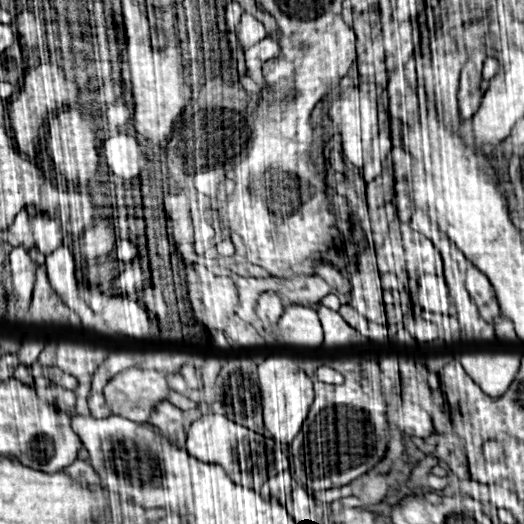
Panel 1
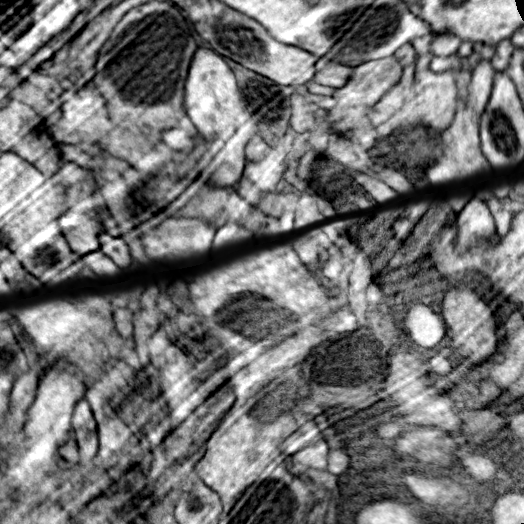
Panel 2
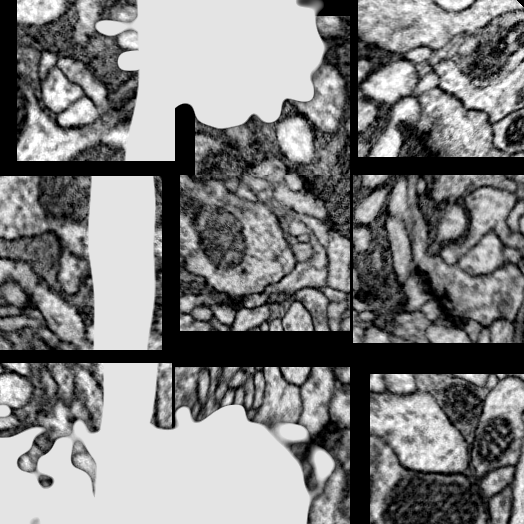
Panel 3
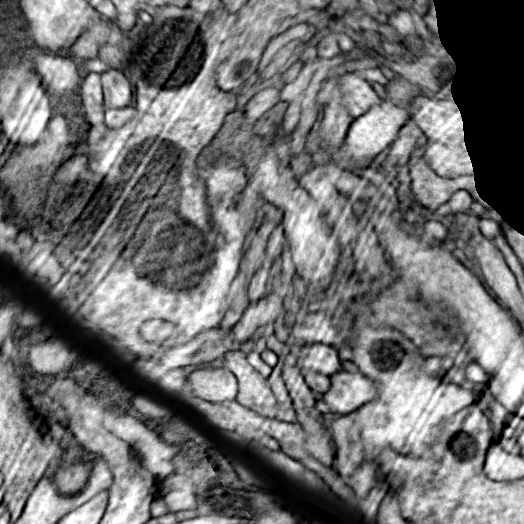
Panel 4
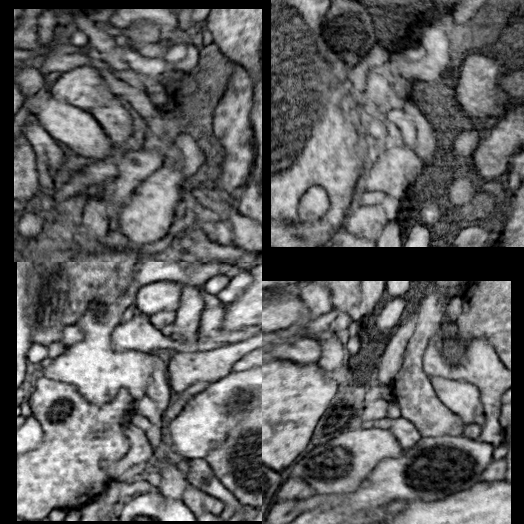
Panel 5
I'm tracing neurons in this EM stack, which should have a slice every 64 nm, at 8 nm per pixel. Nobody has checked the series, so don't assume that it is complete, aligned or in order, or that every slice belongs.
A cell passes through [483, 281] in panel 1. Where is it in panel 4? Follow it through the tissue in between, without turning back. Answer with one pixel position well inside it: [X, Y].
[367, 252]

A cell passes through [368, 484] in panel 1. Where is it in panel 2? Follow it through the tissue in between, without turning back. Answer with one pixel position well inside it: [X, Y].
[92, 24]

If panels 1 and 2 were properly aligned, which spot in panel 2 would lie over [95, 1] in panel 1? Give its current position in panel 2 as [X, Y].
[502, 462]

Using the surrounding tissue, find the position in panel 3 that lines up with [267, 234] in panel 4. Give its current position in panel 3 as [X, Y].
[199, 303]

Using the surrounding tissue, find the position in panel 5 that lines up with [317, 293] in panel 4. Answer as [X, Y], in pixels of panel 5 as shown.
[145, 253]

